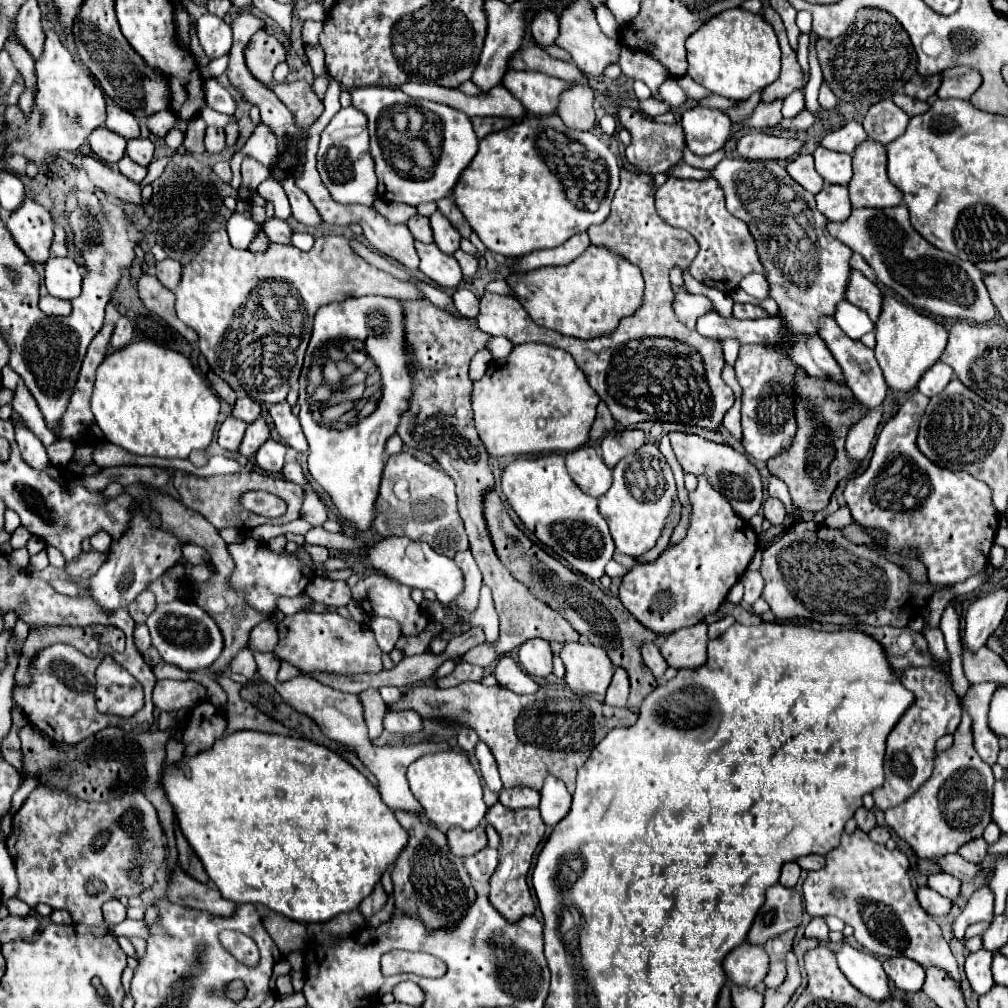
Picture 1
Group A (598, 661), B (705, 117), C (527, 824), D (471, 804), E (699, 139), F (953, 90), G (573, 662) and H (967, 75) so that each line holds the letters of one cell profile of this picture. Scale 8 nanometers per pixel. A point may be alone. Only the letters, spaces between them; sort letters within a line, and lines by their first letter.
A G
B E
C
D
F H

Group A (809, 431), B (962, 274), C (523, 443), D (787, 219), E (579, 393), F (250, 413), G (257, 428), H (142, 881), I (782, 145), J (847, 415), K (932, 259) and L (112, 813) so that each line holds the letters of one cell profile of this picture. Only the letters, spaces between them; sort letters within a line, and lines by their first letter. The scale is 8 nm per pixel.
A J
B K
C E
D
F
G
H L
I

